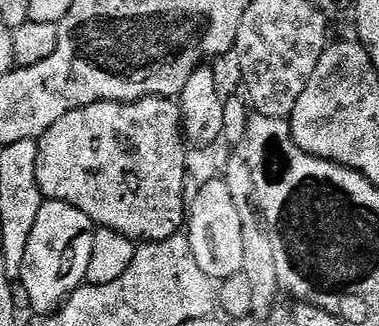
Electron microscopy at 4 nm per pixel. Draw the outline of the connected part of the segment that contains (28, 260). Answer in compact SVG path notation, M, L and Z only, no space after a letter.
M46 200L43 203L30 231L24 257L26 266L22 270L22 284L32 307L54 310L69 301L71 294L86 283L95 242L96 226L84 210L68 206L68 202Z

